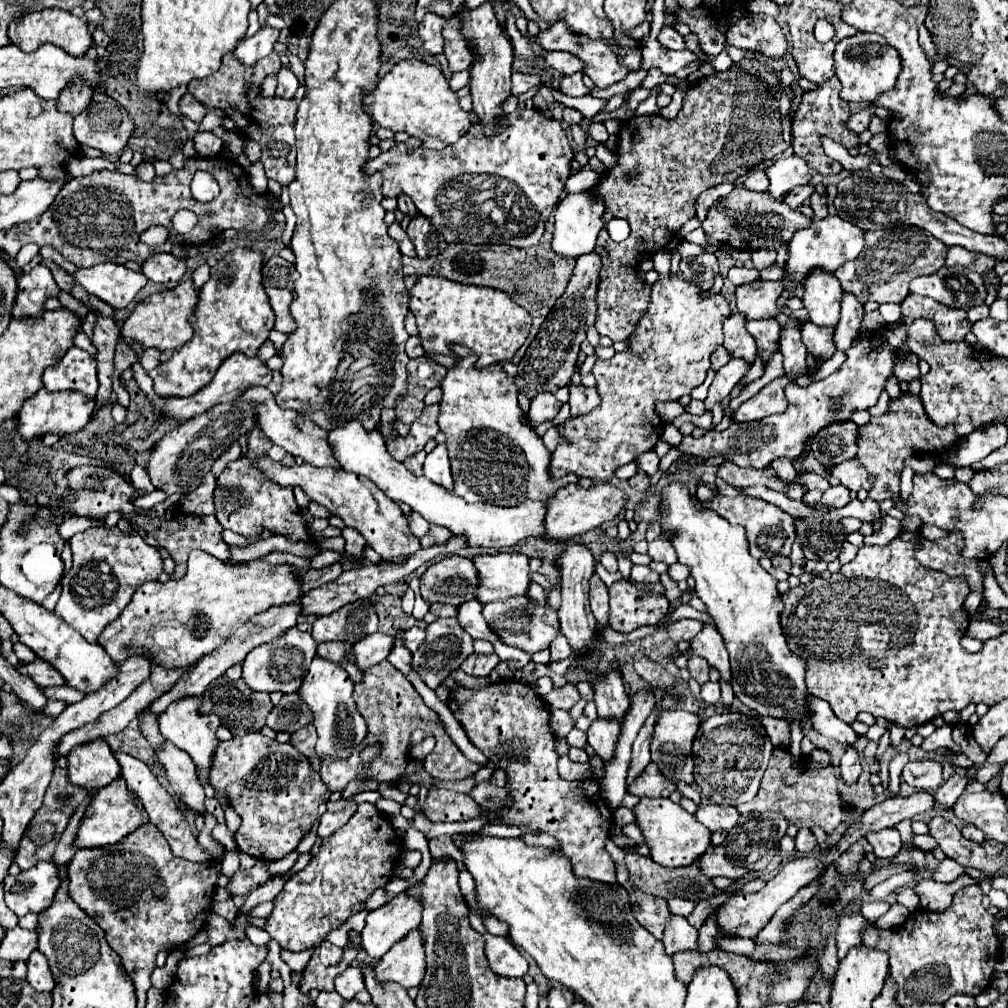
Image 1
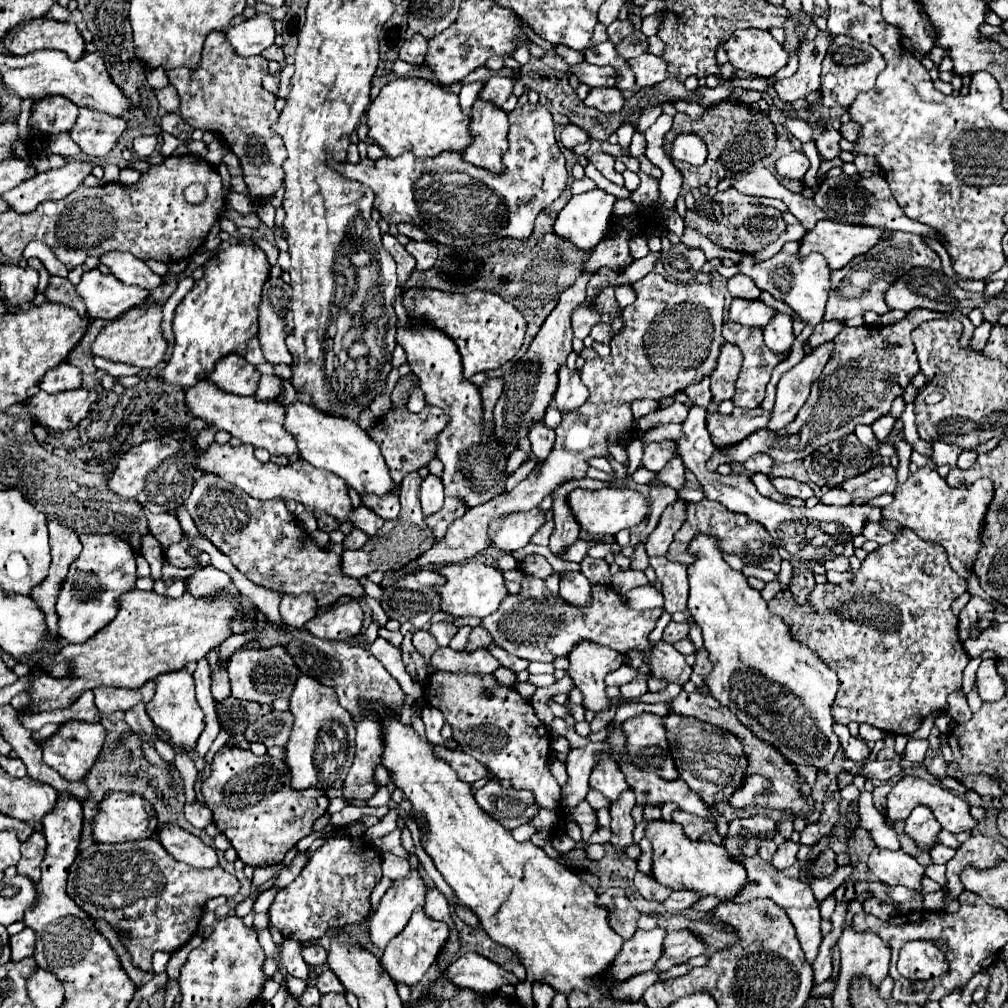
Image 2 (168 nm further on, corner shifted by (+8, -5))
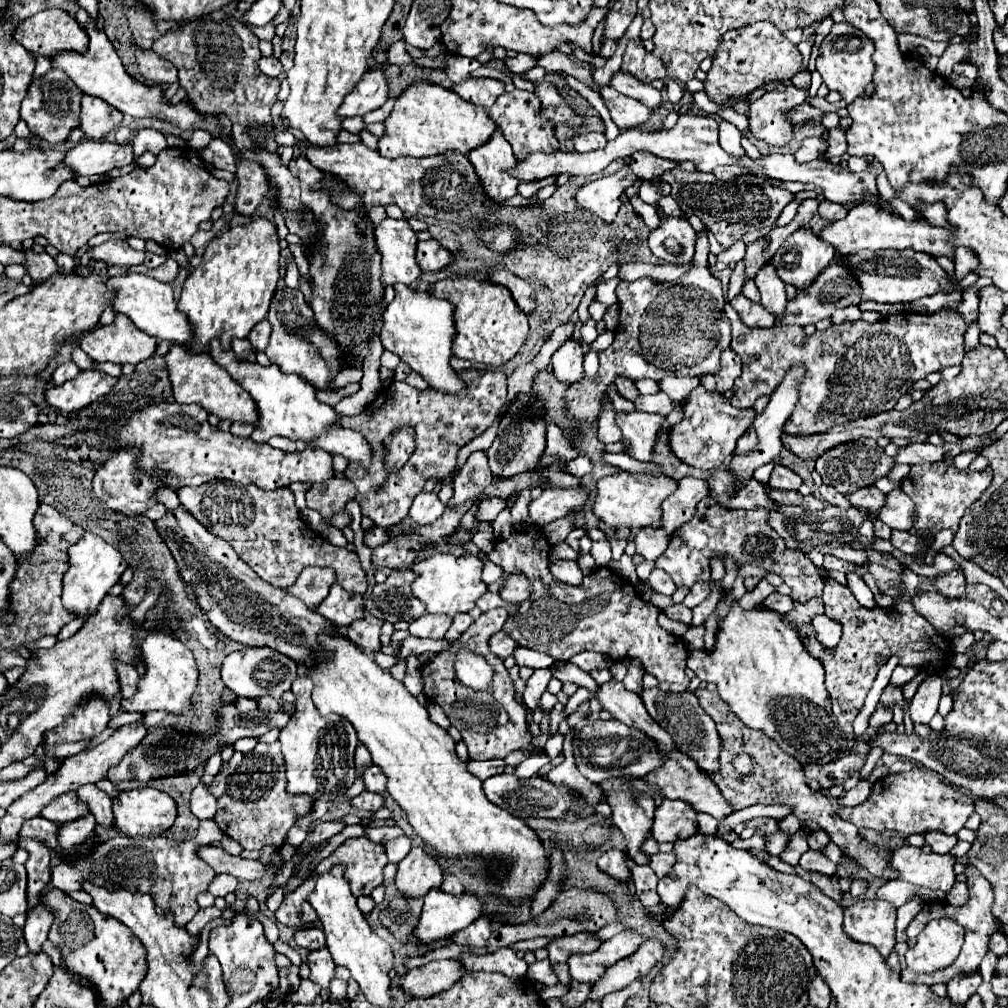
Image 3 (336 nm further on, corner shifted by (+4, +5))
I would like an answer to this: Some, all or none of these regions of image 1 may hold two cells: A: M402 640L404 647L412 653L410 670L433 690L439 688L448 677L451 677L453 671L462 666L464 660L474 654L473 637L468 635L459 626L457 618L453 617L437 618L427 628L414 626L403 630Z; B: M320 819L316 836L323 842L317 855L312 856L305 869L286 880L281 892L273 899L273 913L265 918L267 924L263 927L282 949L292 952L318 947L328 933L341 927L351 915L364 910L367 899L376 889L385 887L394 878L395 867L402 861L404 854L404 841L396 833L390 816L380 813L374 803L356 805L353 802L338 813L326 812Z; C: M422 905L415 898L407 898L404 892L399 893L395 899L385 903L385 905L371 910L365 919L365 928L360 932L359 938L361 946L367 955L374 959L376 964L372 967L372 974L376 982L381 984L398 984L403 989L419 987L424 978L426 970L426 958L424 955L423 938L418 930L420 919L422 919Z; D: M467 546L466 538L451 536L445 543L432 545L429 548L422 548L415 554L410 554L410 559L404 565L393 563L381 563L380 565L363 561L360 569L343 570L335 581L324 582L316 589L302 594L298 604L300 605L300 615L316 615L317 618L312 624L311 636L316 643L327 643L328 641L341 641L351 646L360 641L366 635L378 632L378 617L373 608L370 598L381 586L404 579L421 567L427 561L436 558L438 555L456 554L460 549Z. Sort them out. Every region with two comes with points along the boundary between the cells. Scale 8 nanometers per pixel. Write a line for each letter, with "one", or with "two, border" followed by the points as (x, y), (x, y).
A: two, border (426, 628), (422, 643), (412, 654)
B: two, border (356, 805), (355, 810), (347, 820), (323, 841)
C: two, border (417, 929), (396, 942), (376, 962)
D: two, border (369, 600), (358, 599), (341, 606), (329, 614), (317, 617)

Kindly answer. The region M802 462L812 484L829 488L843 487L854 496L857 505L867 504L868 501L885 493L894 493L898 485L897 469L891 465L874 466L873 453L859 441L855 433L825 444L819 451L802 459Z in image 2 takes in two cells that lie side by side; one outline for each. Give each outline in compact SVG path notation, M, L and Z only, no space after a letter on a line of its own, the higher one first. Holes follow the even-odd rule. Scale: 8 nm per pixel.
M855 433L848 434L839 440L825 444L819 451L813 452L806 459L802 459L808 480L817 486L828 486L829 488L842 487L846 480L851 477L862 475L874 467L874 455L871 450L864 446Z
M877 465L862 475L846 480L842 487L854 496L857 505L864 505L882 494L894 493L897 485L897 469L891 465Z

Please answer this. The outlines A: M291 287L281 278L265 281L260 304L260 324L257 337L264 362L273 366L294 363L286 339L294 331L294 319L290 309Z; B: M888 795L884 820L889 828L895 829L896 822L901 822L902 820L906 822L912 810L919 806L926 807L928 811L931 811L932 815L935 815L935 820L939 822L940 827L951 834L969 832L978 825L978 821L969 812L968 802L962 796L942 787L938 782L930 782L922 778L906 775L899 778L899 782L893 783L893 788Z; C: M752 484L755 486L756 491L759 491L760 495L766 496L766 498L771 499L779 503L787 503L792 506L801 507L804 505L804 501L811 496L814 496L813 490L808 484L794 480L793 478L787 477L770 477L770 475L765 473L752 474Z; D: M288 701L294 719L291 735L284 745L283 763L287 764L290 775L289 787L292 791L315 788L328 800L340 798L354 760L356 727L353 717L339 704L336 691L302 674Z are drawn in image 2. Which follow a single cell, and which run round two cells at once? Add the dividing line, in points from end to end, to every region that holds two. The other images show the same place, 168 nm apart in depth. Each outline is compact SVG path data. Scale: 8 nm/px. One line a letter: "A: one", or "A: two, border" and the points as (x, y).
A: one
B: one
C: two, border (770, 477), (772, 485), (779, 492), (787, 496), (796, 496), (803, 501)
D: one

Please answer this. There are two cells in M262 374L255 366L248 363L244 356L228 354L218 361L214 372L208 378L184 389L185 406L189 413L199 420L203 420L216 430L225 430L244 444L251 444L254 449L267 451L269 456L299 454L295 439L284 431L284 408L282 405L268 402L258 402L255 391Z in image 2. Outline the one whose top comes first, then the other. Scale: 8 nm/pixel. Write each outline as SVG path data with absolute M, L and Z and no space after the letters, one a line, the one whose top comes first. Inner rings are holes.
M234 353L219 360L208 379L228 394L251 396L255 394L261 376L244 356Z
M208 378L199 380L199 383L190 388L184 389L185 406L189 408L189 413L199 420L203 420L213 426L216 430L225 430L244 444L251 444L254 449L267 451L269 456L285 455L295 456L299 454L296 448L295 439L284 431L284 408L282 405L268 402L258 402L255 395L237 396L237 394L228 394L220 390L216 384Z

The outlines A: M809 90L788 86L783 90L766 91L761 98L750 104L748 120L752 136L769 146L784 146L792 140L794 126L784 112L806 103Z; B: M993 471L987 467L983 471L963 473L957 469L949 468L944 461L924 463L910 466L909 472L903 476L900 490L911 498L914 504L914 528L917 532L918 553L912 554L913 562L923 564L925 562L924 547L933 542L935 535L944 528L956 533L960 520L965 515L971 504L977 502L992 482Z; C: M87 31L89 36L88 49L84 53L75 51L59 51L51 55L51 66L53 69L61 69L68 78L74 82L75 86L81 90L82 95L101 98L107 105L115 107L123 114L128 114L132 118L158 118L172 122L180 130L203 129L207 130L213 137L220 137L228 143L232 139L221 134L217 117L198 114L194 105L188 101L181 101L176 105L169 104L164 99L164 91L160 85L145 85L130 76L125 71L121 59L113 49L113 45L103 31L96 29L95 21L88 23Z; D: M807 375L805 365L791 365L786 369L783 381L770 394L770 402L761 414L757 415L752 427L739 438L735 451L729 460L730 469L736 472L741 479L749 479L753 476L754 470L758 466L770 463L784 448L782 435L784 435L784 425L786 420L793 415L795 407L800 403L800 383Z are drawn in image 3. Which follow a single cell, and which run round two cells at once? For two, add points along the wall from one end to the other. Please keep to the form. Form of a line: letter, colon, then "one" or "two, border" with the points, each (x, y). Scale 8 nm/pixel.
A: one
B: one
C: one
D: two, border (751, 427), (754, 429), (757, 437), (756, 446), (744, 453), (734, 453)

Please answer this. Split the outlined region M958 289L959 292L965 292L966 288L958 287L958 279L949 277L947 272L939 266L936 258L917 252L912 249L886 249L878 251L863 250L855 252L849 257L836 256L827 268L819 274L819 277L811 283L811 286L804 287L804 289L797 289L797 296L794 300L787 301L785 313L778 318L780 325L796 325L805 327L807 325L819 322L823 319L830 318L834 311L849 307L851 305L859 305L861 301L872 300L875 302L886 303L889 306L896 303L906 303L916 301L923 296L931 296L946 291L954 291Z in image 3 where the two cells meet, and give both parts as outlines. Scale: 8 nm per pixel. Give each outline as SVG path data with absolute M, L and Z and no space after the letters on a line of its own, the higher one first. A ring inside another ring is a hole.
M865 249L847 257L847 261L853 275L856 276L856 281L859 281L862 301L872 300L890 306L956 289L959 292L965 292L966 289L958 287L958 279L949 277L947 272L937 264L935 257L912 249L878 251Z
M836 256L827 268L819 274L819 277L811 283L811 286L804 289L797 289L797 296L794 300L787 301L785 313L778 318L780 325L796 325L805 327L807 325L819 322L823 319L830 318L834 311L849 307L851 305L859 305L862 301L861 289L859 281L850 269L847 257Z

